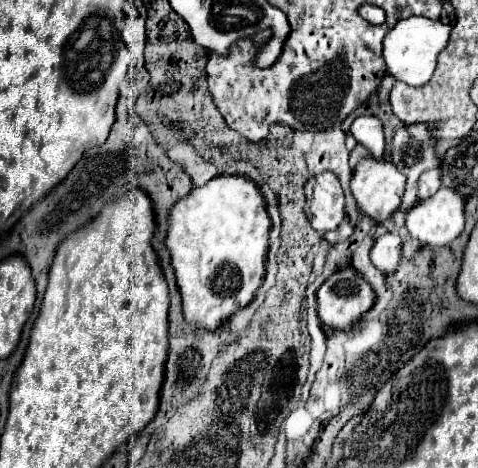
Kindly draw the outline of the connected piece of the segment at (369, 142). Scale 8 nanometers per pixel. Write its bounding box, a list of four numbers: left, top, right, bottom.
[351,117,385,159]

